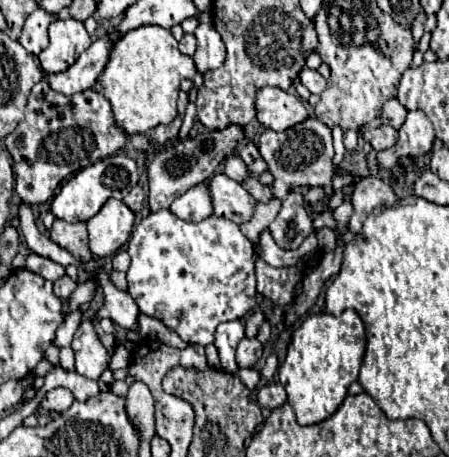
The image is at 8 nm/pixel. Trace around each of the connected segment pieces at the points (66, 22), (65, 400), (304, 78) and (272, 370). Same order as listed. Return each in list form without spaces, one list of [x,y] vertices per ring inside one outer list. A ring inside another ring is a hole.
[[[73,17],[55,19],[49,25],[49,47],[39,53],[43,71],[51,75],[69,69],[89,45],[91,37],[81,21]]]
[[[57,387],[57,389],[53,389],[53,391],[49,391],[49,393],[45,395],[41,407],[47,409],[47,411],[61,413],[61,411],[67,411],[67,409],[73,405],[73,401],[75,401],[75,397],[73,397],[73,393],[71,393],[69,389]]]
[[[303,67],[303,71],[299,73],[299,79],[311,93],[317,93],[317,95],[325,89],[325,83],[327,83],[317,71],[313,71],[309,67]]]
[[[269,355],[269,359],[267,359],[265,367],[261,369],[261,375],[263,375],[263,379],[265,379],[267,383],[271,383],[271,381],[273,381],[273,375],[277,373],[277,367],[279,367],[277,357],[275,357],[275,355]]]

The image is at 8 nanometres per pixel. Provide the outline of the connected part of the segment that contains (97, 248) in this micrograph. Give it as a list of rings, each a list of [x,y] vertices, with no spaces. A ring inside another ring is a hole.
[[[109,199],[97,215],[87,221],[89,249],[95,257],[117,253],[131,237],[135,223],[133,211],[117,199]]]

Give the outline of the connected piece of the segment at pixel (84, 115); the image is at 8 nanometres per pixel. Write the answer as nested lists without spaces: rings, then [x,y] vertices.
[[[39,81],[31,89],[23,123],[3,143],[13,159],[17,195],[27,205],[41,205],[69,175],[123,149],[127,133],[115,125],[111,103],[101,93],[87,89],[67,97]]]

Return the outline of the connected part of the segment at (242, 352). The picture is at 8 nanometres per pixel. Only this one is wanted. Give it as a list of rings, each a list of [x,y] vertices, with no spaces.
[[[241,339],[237,347],[237,363],[239,367],[253,367],[263,353],[263,345],[257,339]]]

